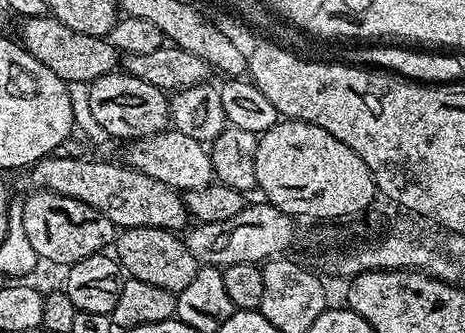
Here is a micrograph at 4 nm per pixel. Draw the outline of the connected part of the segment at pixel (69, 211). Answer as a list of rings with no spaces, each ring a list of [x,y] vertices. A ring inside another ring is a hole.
[[[35,190],[31,194],[20,210],[20,216],[24,223],[24,231],[27,232],[39,260],[69,267],[82,258],[107,250],[110,245],[106,237],[116,237],[116,226],[112,219],[101,215],[94,207],[46,190]]]

